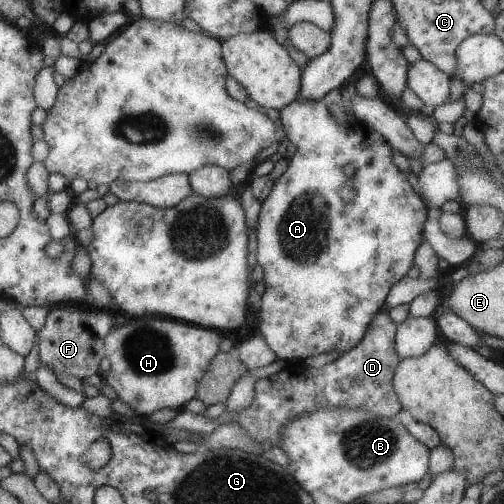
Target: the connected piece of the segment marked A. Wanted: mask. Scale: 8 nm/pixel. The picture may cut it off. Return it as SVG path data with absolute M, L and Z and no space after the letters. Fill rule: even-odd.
M293 100L278 111L280 116L280 124L285 131L286 143L295 146L295 152L288 161L287 169L273 181L271 192L263 202L260 202L259 220L256 228L256 264L259 264L263 269L263 283L265 290L260 298L260 309L258 310L258 333L261 334L263 340L267 342L269 349L273 350L276 358L290 361L301 361L308 356L315 356L323 352L337 352L347 354L349 350L353 350L365 334L371 318L379 313L384 308L387 292L391 290L391 286L395 282L399 282L403 278L409 268L414 266L414 254L417 246L423 242L423 223L426 219L427 209L425 204L409 186L405 173L393 164L393 153L391 146L387 140L375 132L373 128L364 125L358 121L356 117L352 123L341 126L331 112L327 110L324 100ZM347 164L353 164L354 171L352 175L346 176L343 168ZM350 186L353 192L353 198L349 201L344 201L339 193L342 187Z

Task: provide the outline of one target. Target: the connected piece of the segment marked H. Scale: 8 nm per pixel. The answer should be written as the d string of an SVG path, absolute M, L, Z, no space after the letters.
M157 316L134 317L133 322L119 328L112 327L103 338L105 358L110 366L101 375L103 384L109 384L116 396L125 402L138 417L145 418L155 410L184 408L196 396L199 380L207 374L211 358L217 354L218 331L177 322Z

